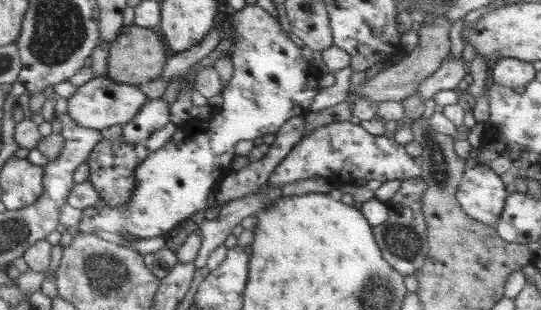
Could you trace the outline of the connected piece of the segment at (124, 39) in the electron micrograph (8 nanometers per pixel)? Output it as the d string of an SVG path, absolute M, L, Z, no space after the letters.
M134 25L122 27L118 37L110 44L108 78L114 82L138 86L159 78L166 60L166 49L158 38L157 30Z

